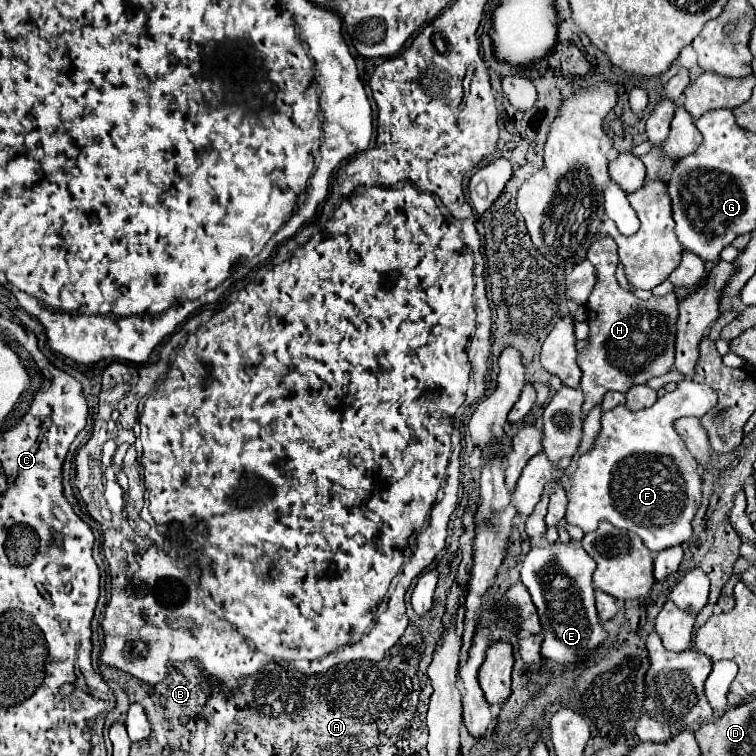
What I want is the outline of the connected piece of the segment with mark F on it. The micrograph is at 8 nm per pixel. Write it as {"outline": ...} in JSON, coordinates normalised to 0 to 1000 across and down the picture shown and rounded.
{"outline":[[[905,501],[897,507],[897,515],[876,522],[862,538],[849,544],[833,544],[820,536],[796,546],[796,567],[783,594],[765,604],[765,620],[757,636],[757,649],[751,652],[751,673],[749,689],[765,694],[767,700],[788,702],[794,689],[807,689],[817,700],[839,702],[852,721],[870,731],[876,726],[902,721],[915,708],[915,684],[926,671],[926,623],[921,607],[905,591],[905,583],[892,570],[892,557],[899,552],[929,552],[947,536],[947,520],[915,501]]]}

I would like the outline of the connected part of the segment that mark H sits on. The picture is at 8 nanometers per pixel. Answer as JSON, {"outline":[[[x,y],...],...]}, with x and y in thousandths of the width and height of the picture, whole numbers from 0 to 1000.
{"outline":[[[786,316],[778,329],[778,345],[791,358],[791,372],[780,396],[775,398],[778,430],[780,430],[780,459],[775,467],[765,470],[765,483],[770,488],[767,515],[775,525],[772,549],[796,533],[804,517],[828,520],[839,509],[852,509],[857,501],[881,496],[892,483],[892,443],[897,422],[897,398],[886,388],[881,393],[865,393],[847,398],[836,388],[820,382],[813,361],[819,348],[817,332],[812,316]]]}

